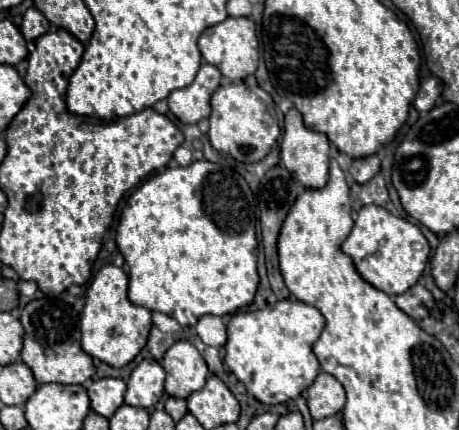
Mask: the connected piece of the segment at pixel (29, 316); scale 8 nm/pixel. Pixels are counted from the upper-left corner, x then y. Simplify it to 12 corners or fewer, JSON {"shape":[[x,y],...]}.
{"shape":[[58,297],[24,307],[22,361],[38,383],[84,383],[92,357]]}

